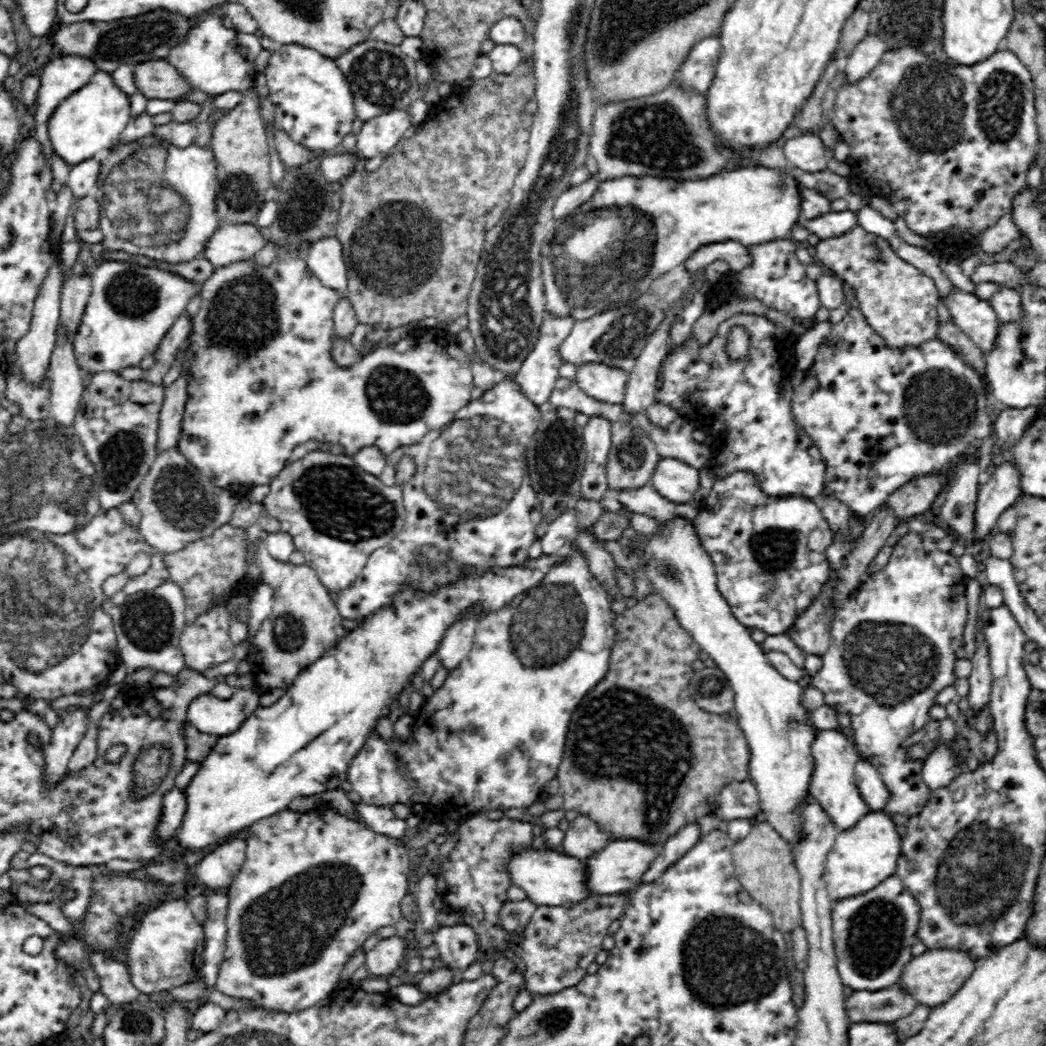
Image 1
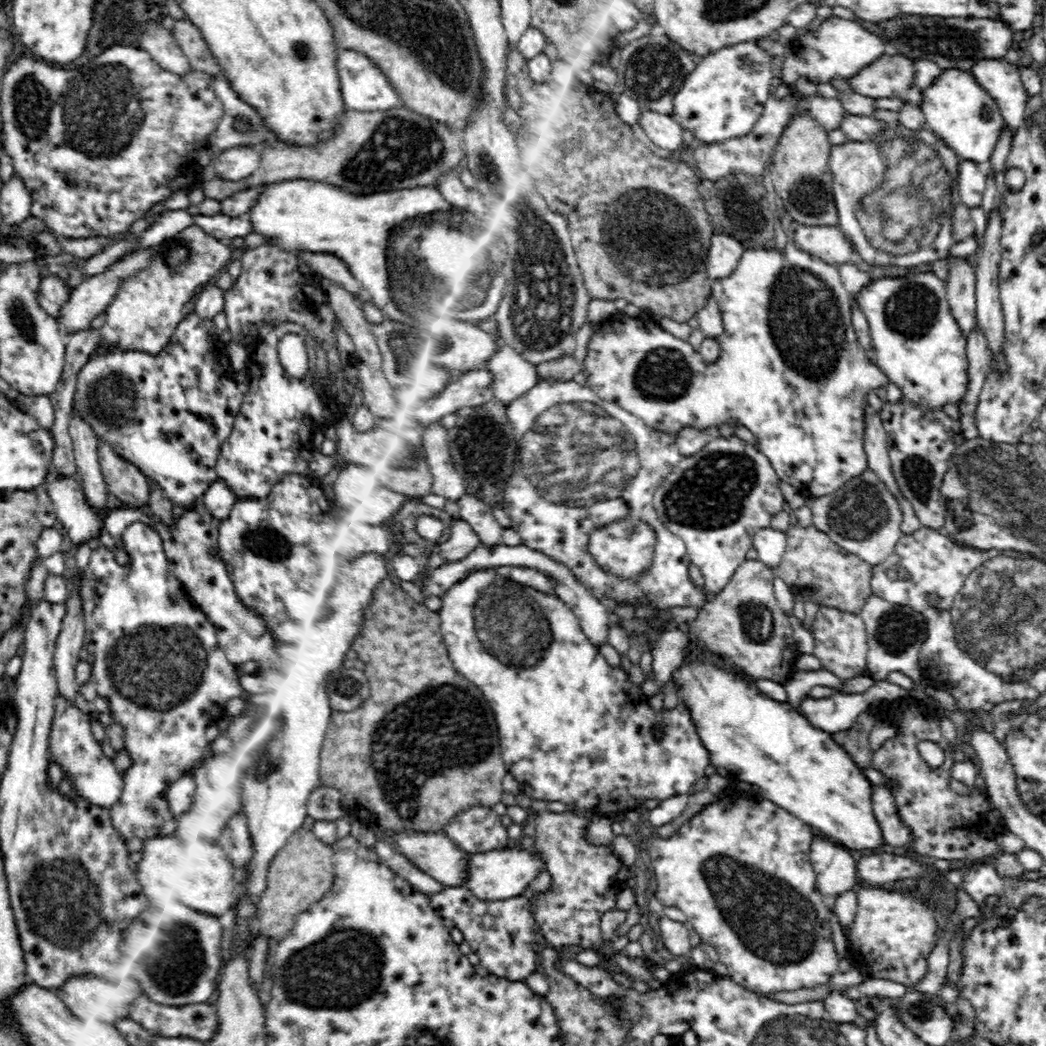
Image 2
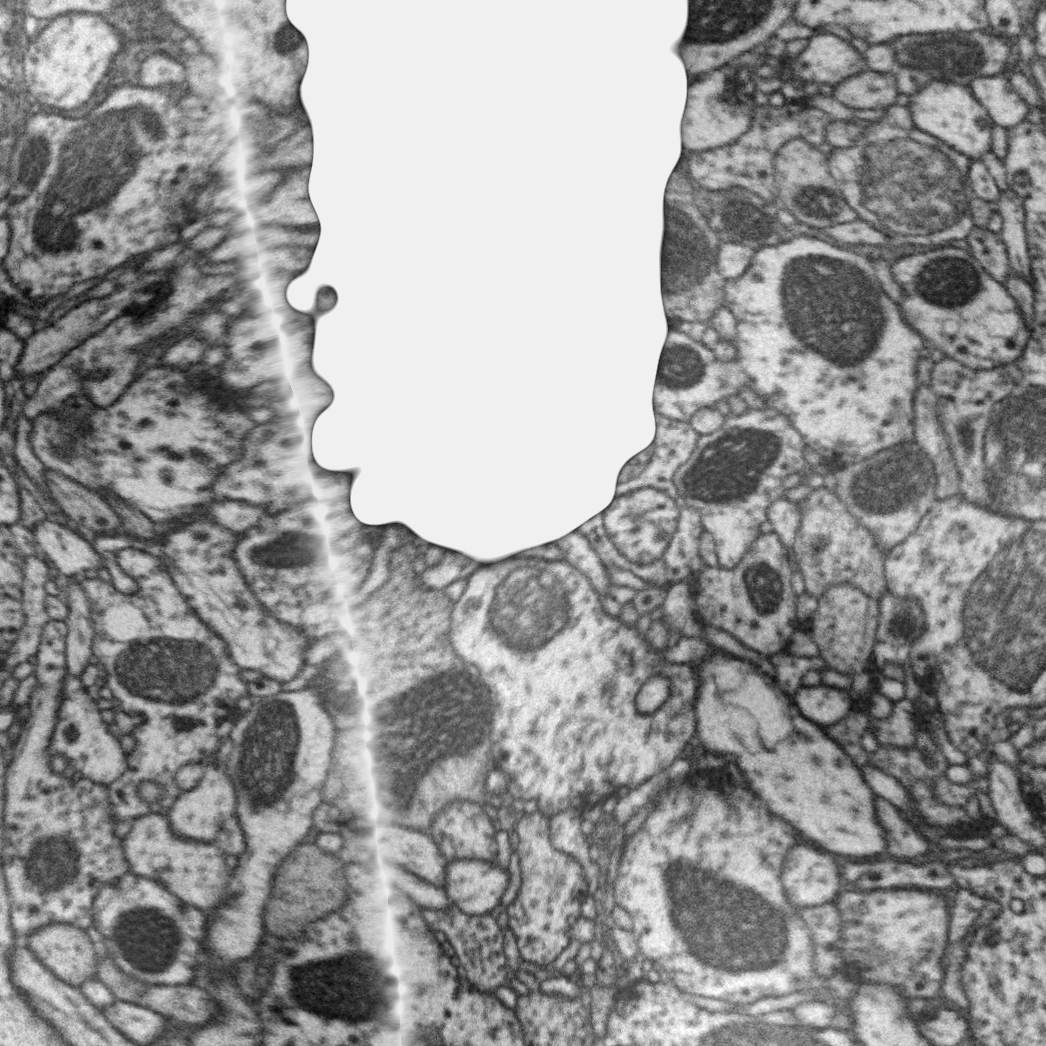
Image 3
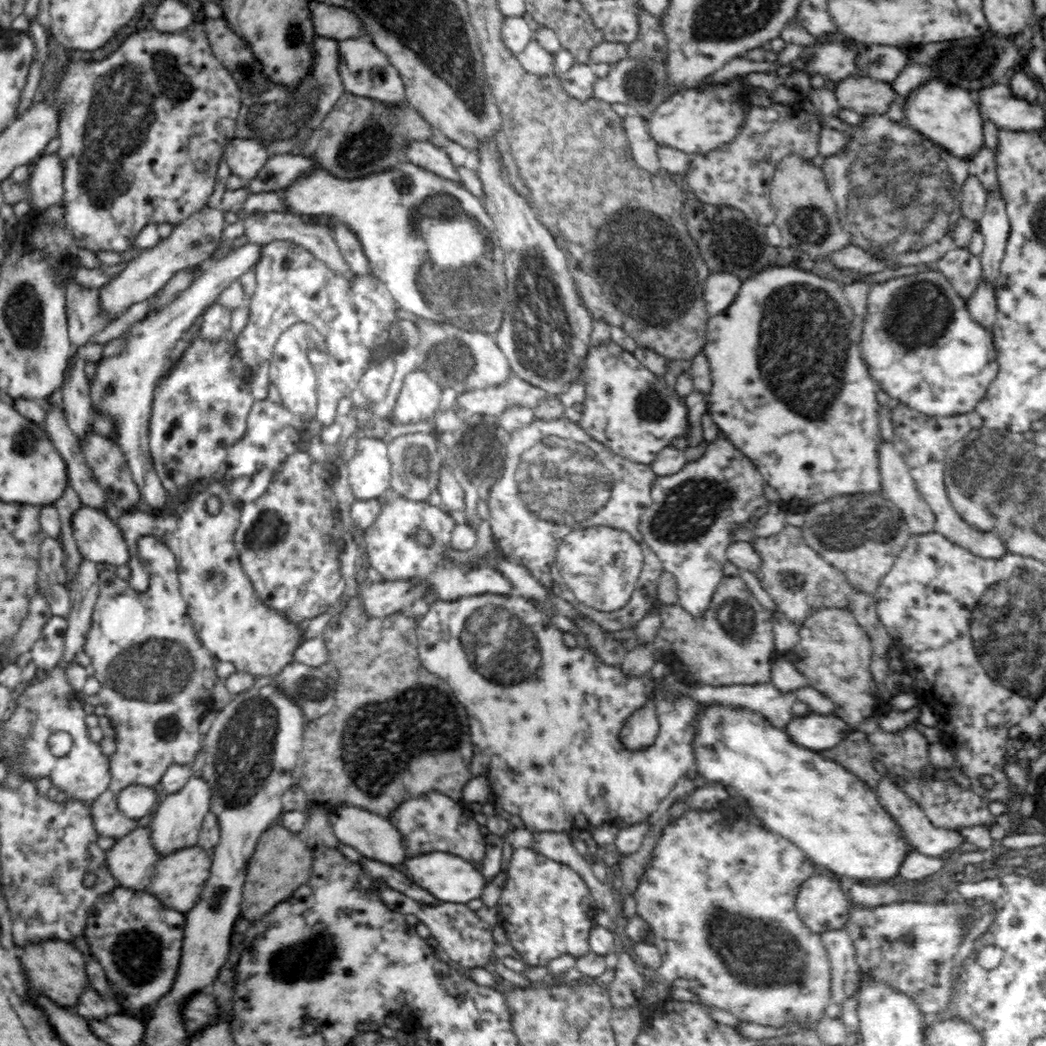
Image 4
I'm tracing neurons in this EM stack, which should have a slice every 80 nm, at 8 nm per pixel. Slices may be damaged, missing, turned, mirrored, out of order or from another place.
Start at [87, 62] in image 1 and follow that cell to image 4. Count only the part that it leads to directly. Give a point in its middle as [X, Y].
[999, 104]

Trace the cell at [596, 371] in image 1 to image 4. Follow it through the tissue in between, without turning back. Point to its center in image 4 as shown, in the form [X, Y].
[420, 396]

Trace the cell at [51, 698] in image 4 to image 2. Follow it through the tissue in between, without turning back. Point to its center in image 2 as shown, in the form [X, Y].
[71, 743]

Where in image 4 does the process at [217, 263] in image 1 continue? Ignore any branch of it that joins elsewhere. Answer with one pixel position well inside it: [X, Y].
[855, 257]

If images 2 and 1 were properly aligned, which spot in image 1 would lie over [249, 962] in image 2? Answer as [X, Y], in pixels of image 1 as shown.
[810, 953]

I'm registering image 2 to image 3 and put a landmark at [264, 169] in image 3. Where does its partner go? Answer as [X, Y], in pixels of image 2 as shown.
[269, 176]

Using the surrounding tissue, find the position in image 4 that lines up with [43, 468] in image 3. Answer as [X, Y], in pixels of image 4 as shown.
[92, 441]

